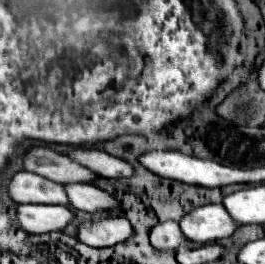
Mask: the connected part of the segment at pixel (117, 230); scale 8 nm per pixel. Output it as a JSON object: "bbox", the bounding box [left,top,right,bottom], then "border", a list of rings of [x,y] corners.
{"bbox":[77,216,133,248],"border":[[[105,216],[99,220],[85,220],[77,228],[77,240],[95,248],[119,244],[127,240],[131,234],[133,230],[125,216]]]}

